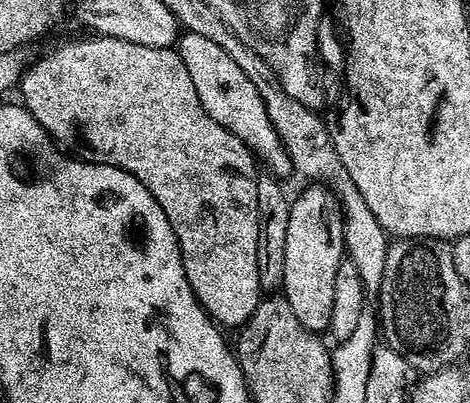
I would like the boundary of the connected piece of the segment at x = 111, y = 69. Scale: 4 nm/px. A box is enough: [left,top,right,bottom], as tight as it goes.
[18,34,262,329]

